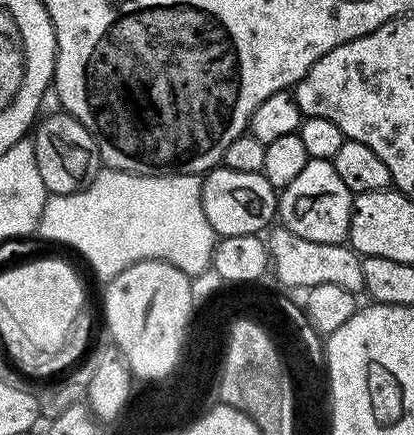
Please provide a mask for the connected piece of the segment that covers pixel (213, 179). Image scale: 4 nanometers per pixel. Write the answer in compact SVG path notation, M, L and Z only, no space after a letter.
M216 167L202 178L203 190L201 191L201 203L205 211L205 219L213 227L213 231L220 238L236 237L237 235L259 235L264 231L270 221L274 222L277 217L277 190L271 186L269 179L265 179L262 173L250 173L249 171L233 171Z

